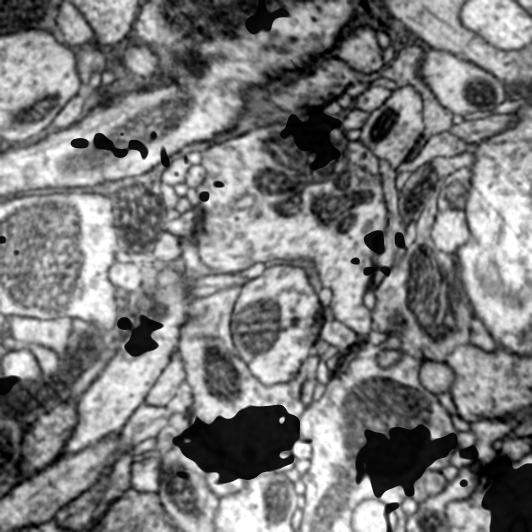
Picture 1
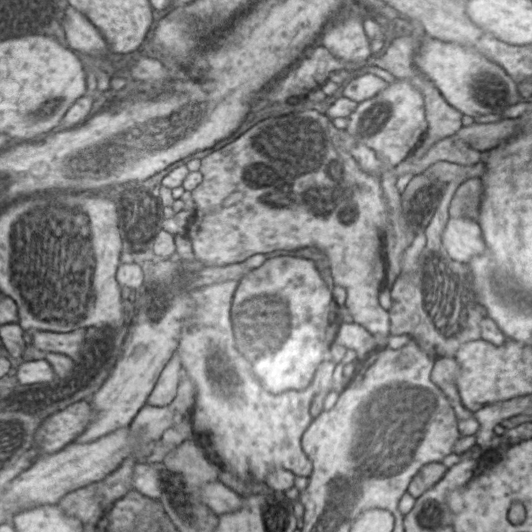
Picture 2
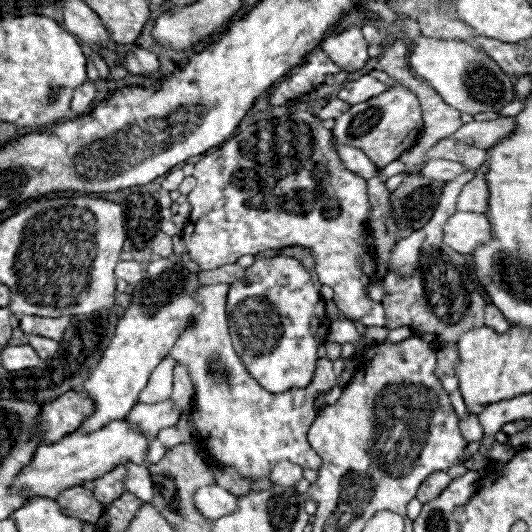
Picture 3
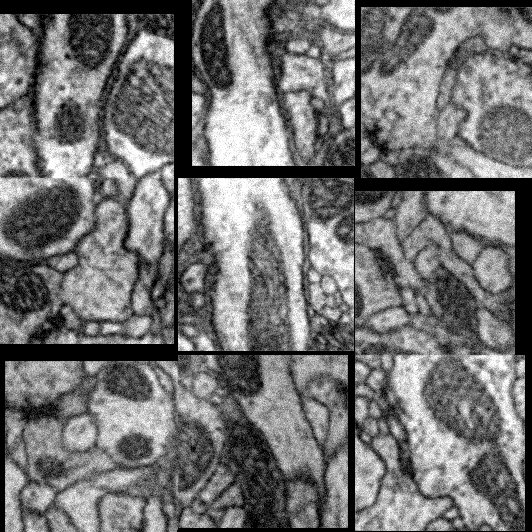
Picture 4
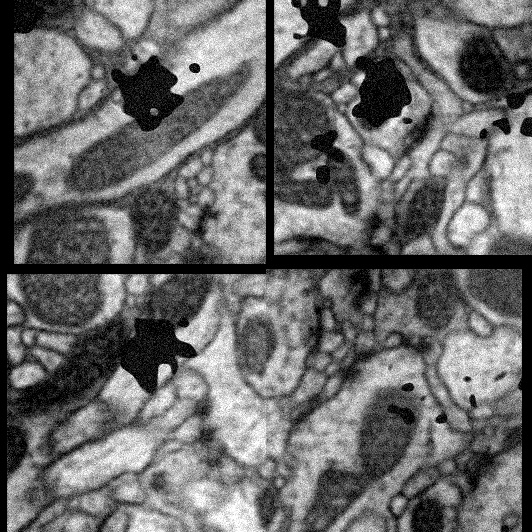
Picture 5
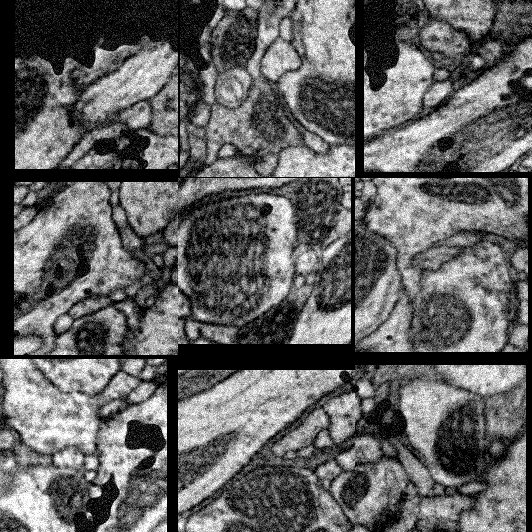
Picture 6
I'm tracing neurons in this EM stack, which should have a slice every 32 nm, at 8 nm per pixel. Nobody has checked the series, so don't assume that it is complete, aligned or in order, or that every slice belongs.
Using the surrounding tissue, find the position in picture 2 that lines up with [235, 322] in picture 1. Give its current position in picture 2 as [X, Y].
[237, 312]

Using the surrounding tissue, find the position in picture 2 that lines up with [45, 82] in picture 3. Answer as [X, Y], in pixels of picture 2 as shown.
[41, 98]

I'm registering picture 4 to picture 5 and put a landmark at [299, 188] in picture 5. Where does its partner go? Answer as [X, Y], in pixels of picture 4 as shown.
[403, 41]

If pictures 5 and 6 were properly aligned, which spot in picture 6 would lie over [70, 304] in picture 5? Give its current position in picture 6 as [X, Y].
[236, 293]

